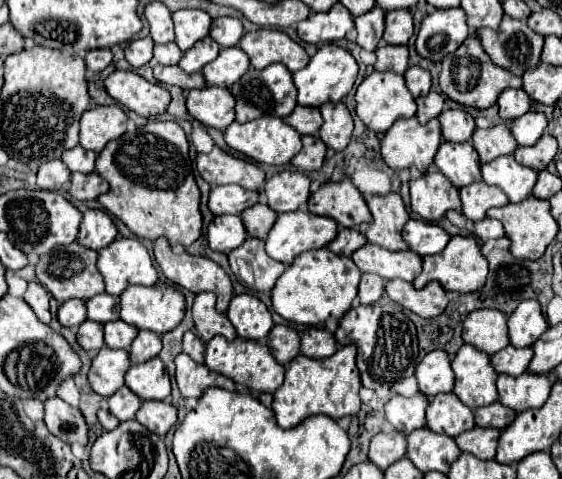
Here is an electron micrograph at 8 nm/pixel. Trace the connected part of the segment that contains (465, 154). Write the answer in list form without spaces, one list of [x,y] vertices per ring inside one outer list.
[[[442,142],[434,158],[434,164],[456,188],[482,180],[480,160],[470,142],[460,142],[460,144]]]

